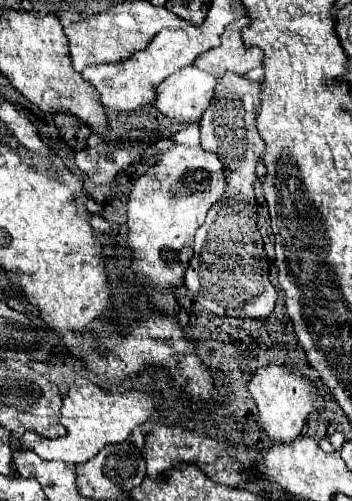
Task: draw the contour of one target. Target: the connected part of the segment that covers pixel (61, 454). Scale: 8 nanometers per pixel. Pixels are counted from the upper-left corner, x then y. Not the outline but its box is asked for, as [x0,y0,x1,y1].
[21,377,161,463]

